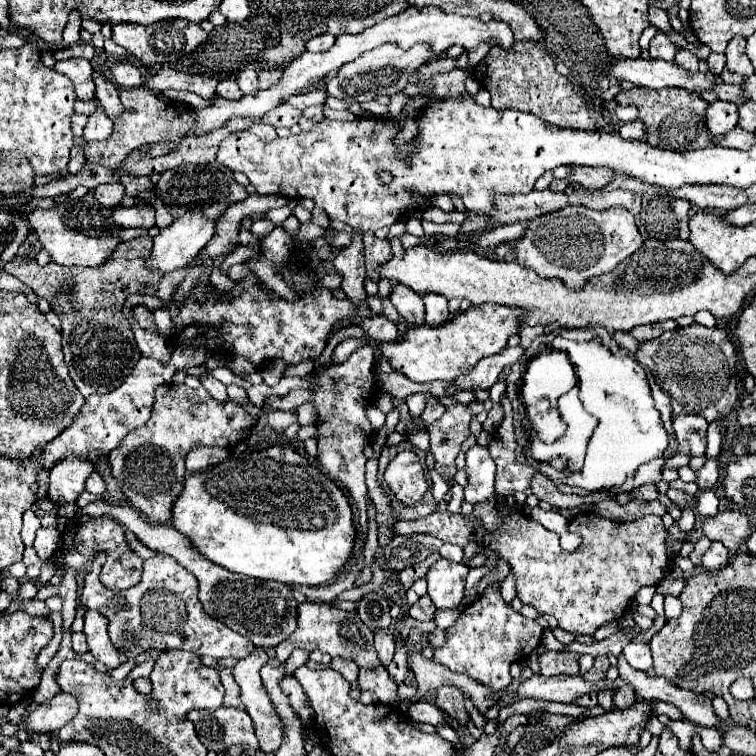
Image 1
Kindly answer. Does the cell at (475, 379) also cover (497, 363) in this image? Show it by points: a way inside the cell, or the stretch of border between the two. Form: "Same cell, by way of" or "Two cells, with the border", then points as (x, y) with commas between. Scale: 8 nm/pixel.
Same cell, by way of (485, 363)

